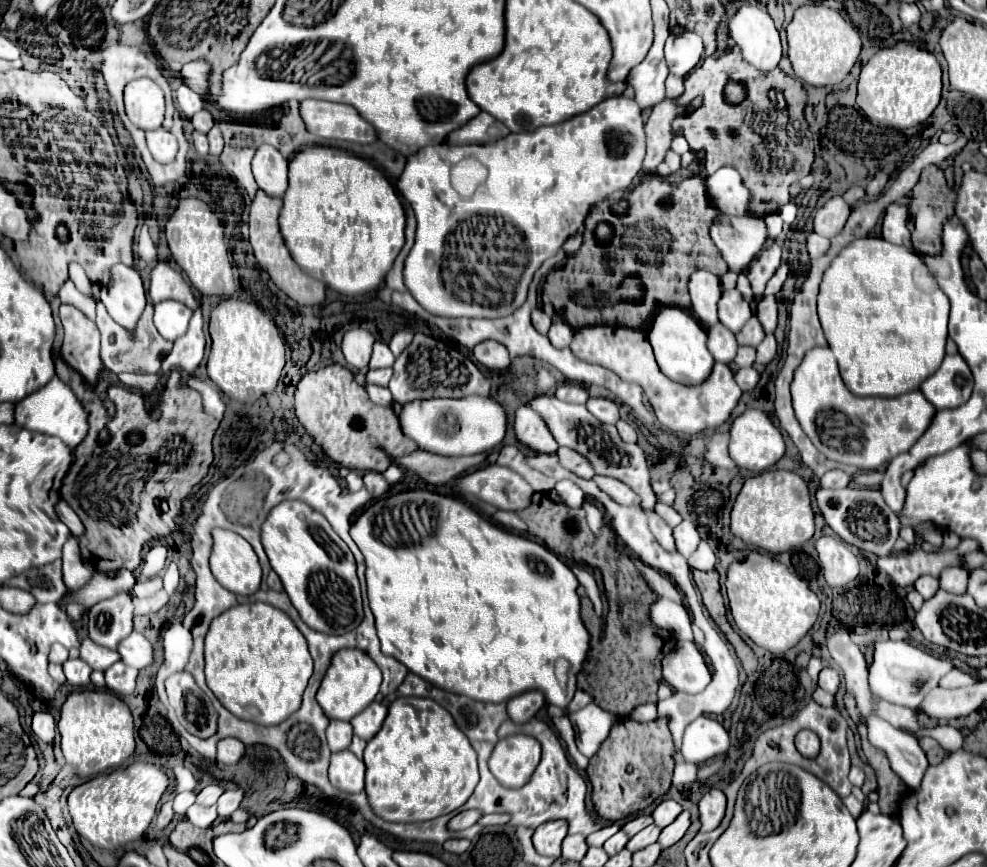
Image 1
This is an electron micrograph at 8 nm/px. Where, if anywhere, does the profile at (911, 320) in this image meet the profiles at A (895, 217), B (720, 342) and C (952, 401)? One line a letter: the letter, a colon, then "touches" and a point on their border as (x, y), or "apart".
A: touches (895, 243)
B: apart
C: touches (933, 372)

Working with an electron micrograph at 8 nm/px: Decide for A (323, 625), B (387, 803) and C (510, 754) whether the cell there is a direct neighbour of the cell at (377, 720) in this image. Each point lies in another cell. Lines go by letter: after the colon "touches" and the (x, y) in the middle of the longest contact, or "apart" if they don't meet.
A: apart
B: touches (381, 726)
C: apart

